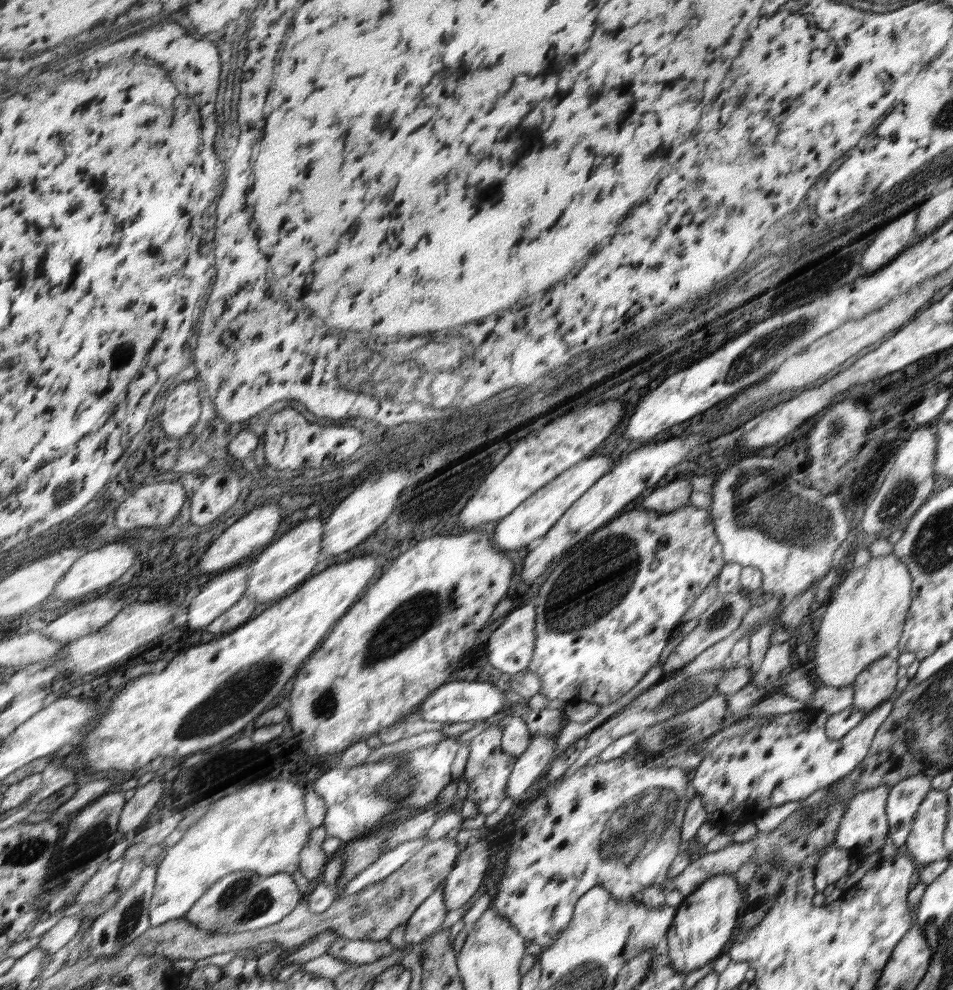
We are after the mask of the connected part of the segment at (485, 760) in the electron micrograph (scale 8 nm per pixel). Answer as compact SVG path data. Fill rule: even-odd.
M501 725L491 726L469 741L470 754L468 754L468 762L466 762L463 773L470 786L467 800L478 803L479 813L484 815L494 812L500 803L508 798L506 797L506 786L509 785L510 773L513 772L513 767L517 763L516 757L502 750L502 732Z

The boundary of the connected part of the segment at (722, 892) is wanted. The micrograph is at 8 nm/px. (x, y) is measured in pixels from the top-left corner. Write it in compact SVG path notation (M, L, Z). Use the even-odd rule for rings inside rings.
M717 874L683 898L677 907L677 914L670 925L666 940L670 956L669 965L674 970L694 972L709 964L722 952L734 932L738 910L742 906L742 893L740 885L736 884L736 877Z

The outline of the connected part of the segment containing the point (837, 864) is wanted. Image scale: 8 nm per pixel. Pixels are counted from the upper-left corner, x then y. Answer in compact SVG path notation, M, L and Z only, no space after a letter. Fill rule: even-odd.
M829 848L820 862L814 867L814 884L816 892L823 892L828 884L841 884L849 871L851 859L848 850Z

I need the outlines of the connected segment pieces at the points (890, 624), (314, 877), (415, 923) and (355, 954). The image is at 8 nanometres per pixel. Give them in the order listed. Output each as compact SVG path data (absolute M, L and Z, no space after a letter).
M893 552L878 558L872 557L866 566L845 573L844 579L833 589L827 600L827 610L817 633L814 670L822 686L851 686L867 666L879 658L886 657L892 648L896 648L913 602L912 586L913 577L909 567Z
M320 825L311 832L309 842L302 850L302 861L299 870L311 885L320 880L324 867L330 858L321 847L322 841L327 835L326 827Z
M441 884L405 922L407 927L404 940L407 945L422 942L426 936L432 934L442 924L447 913L443 897L443 884Z
M338 937L326 952L348 964L370 964L380 958L386 958L393 952L396 947L386 939L381 941L373 940L350 940L344 937Z

